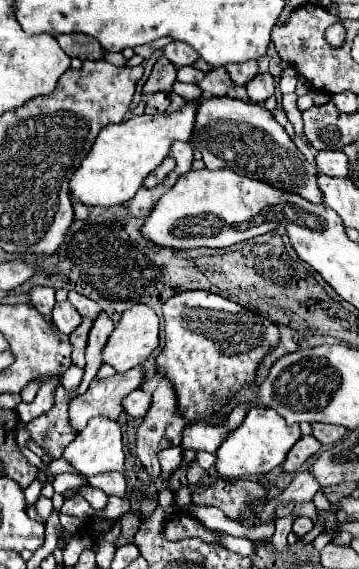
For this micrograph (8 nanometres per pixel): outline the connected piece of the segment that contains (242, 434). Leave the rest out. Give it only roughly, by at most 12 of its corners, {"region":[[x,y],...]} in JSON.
{"region":[[252,408],[218,448],[222,478],[266,474],[298,442],[276,410]]}

